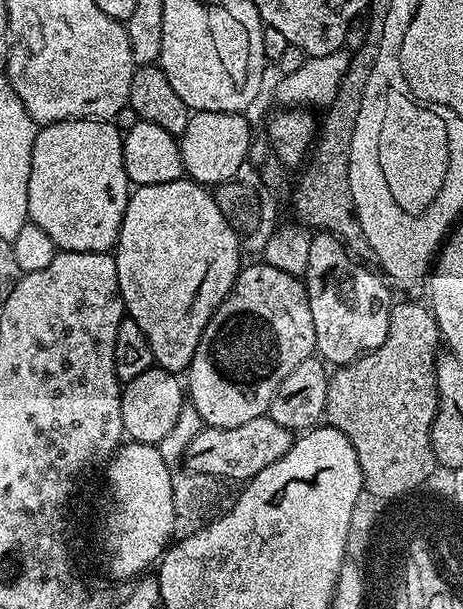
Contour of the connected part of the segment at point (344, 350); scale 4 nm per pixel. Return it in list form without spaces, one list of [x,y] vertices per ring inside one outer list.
[[[316,233],[311,236],[311,241],[310,259],[304,270],[302,282],[310,301],[310,317],[314,317],[316,351],[325,364],[352,363],[368,351],[378,349],[378,345],[382,345],[382,341],[386,341],[392,320],[394,296],[388,292],[387,285],[389,286],[389,284],[386,282],[385,276],[364,267],[368,265],[357,261],[347,246],[341,243],[335,235]]]

